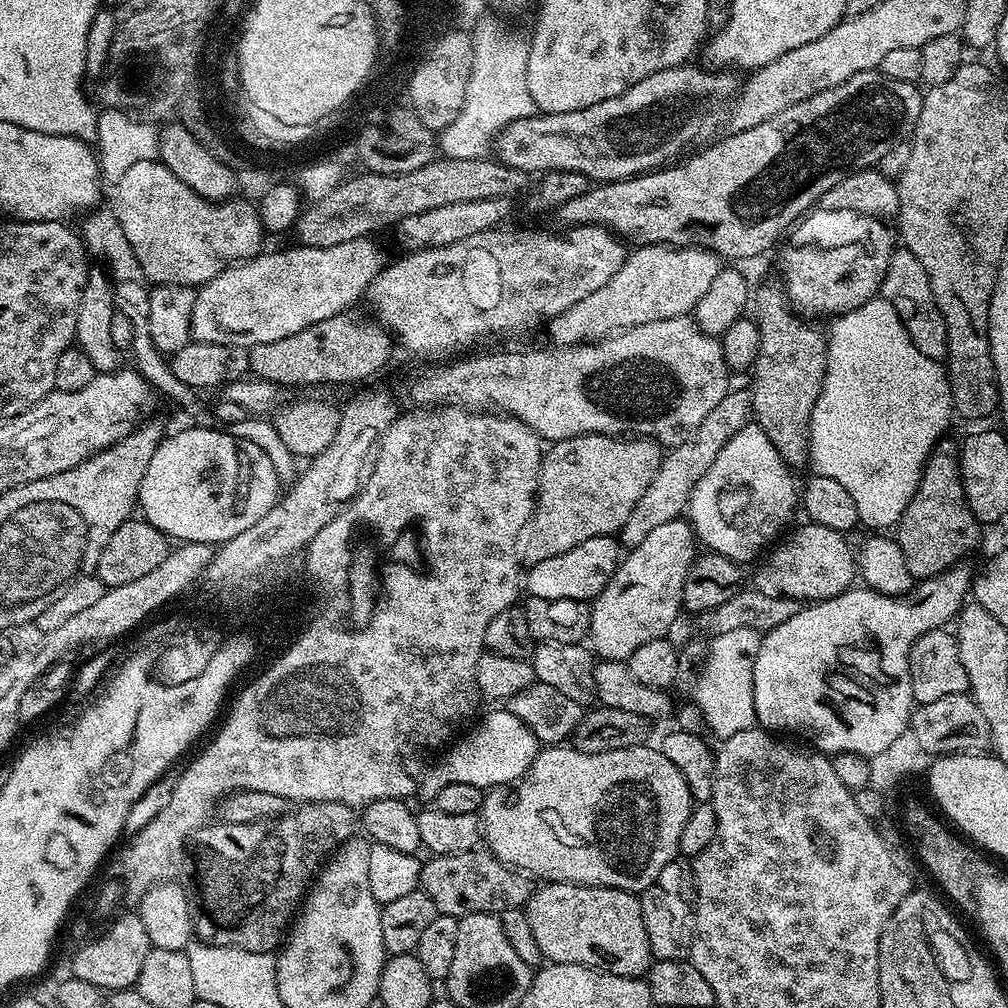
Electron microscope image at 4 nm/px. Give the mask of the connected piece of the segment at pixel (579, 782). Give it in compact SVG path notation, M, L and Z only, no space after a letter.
M639 744L633 748L585 754L571 746L548 746L537 752L534 762L519 780L511 784L498 784L495 788L487 789L484 807L478 813L482 821L482 840L487 851L498 857L508 867L515 868L537 881L540 879L540 882L590 884L598 888L617 888L637 894L643 892L656 881L658 874L662 874L662 866L666 866L666 862L677 859L682 826L686 826L686 818L690 818L694 807L690 786L686 786L686 778L682 778L682 770L678 770L678 766L674 766L674 762L670 762L670 758L666 758L666 754L662 754L659 747L648 747Z

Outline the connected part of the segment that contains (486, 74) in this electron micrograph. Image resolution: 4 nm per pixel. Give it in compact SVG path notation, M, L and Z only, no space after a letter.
M500 22L472 30L474 62L470 82L466 85L466 102L450 126L438 136L438 148L450 160L479 160L487 157L490 145L498 133L510 122L537 115L534 98L530 98L530 85L526 83L528 40L520 36L507 36Z

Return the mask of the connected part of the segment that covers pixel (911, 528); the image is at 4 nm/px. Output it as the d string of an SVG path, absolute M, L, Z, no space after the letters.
M941 440L936 445L935 452L929 456L924 464L918 490L914 498L910 498L894 529L896 545L902 550L902 558L906 558L906 570L910 570L913 581L916 582L929 580L961 563L967 552L975 550L982 532L982 526L974 518L964 493L960 461L956 457L957 445L952 445L950 440Z

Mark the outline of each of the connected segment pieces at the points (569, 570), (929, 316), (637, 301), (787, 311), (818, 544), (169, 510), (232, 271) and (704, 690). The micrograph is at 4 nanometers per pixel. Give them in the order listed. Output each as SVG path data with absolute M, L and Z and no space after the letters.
M599 536L566 550L566 554L554 554L542 562L531 565L526 572L526 592L528 596L537 596L547 600L570 598L571 600L596 599L597 594L610 582L622 559L622 545L616 536Z
M900 246L893 252L890 258L890 266L884 275L884 281L879 290L879 295L886 302L896 307L896 313L904 328L910 334L914 346L926 354L926 358L934 358L943 361L948 355L948 331L946 322L934 302L934 294L930 290L930 278L926 270L922 270L922 262L914 258L909 248Z
M645 244L633 247L628 253L622 270L618 270L618 274L614 274L614 278L610 278L610 282L606 282L606 286L594 290L594 294L582 298L582 302L574 302L574 306L570 306L570 310L562 310L562 314L553 316L547 321L548 336L552 339L549 341L556 346L582 344L602 340L606 336L623 332L626 328L642 326L646 322L687 316L695 309L698 298L702 298L702 294L706 294L710 282L714 282L721 267L721 257L706 248L674 248L667 244Z
M764 284L757 292L755 289L750 316L756 321L760 335L760 357L750 369L752 416L770 442L774 442L788 467L796 470L799 464L809 463L810 418L826 374L828 342L825 333L812 325L815 323L792 311L783 287Z
M811 522L794 528L787 533L788 540L781 539L759 561L755 591L801 602L815 602L829 600L853 587L858 576L858 560L854 548L848 545L849 537L838 530L830 530L830 526Z
M219 427L216 428L184 428L181 432L174 433L173 436L172 433L165 435L160 445L154 450L154 458L150 458L150 466L146 466L146 474L142 474L142 486L140 487L138 501L139 511L142 513L143 519L153 524L155 528L173 541L190 544L211 544L213 546L224 544L230 538L242 534L242 530L250 530L250 526L254 526L254 522L266 518L266 514L270 514L270 510L277 504L278 497L281 495L281 482L275 476L274 466L271 465L266 454L252 442L231 437L225 430L221 430Z
M363 236L342 242L342 246L295 246L296 248L284 248L281 252L265 251L252 260L233 264L197 291L192 315L192 340L249 349L256 344L278 342L278 338L290 338L290 334L298 334L298 330L306 330L306 326L314 326L314 322L326 322L326 318L345 315L351 304L356 304L359 300L361 303L370 282L374 282L376 275L384 269L386 257L374 241L375 239Z
M753 628L730 630L726 634L715 637L712 645L706 648L706 655L702 660L700 673L696 676L696 696L694 702L702 710L705 729L716 735L717 741L730 738L730 734L738 734L741 730L753 727L756 724L754 714L754 658L758 658L758 646L761 633Z

